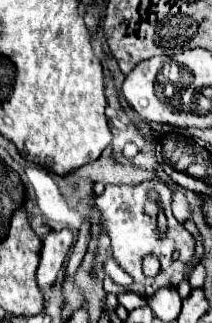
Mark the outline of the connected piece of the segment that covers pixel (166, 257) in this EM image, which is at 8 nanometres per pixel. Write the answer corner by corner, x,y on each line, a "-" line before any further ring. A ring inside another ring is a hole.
151,179
151,181
139,183
135,187
131,187
131,185
107,185
101,195
95,195
95,205
97,205
97,209
99,209
101,217
103,217
103,229
111,237
113,255
115,255
117,263
135,279
133,285
129,285
129,287
115,285
113,281
103,281
105,293
119,295
119,293
131,291
131,293
137,293
137,295
147,299
147,297
153,297
155,291
161,289
161,287
177,287
179,281
189,273
189,265
187,263
191,261
191,257
195,253
195,239
173,217
173,213
171,213
171,197
173,197
173,191
159,179
-
149,189
155,189
161,195
161,205
163,205
165,215
167,215
167,231
165,231
165,235
159,235
159,231
157,231
157,211
159,211
159,207
157,207
157,203
147,199
147,191
-
173,249
179,249
179,253
181,253
181,257
177,261
171,257
-
147,253
157,255
159,261
161,261
161,271
159,271
157,277
145,277
143,271
141,271
141,259

